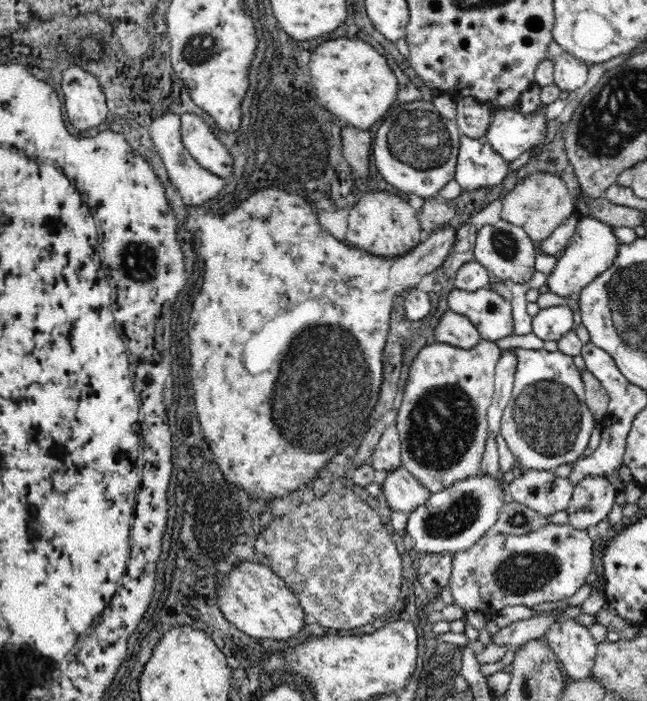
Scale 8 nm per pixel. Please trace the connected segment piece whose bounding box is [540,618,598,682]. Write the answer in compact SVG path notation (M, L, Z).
M566 618L564 622L552 624L540 640L548 642L572 682L592 678L598 644L588 632L588 626Z

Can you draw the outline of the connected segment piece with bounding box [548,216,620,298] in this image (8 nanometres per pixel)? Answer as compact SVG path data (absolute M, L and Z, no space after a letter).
M584 218L578 222L576 234L572 236L568 248L558 256L558 264L548 276L548 290L556 296L570 298L572 294L582 294L582 290L596 278L602 276L612 264L618 254L620 240L614 236L614 228L596 220L596 218Z

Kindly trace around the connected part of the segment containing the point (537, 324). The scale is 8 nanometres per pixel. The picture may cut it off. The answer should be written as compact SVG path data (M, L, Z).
M568 306L544 308L534 316L532 334L542 342L560 342L568 332L574 332L574 312Z

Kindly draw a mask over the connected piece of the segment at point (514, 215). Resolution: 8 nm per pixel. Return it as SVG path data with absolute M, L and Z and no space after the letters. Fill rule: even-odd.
M536 172L524 178L514 190L510 190L500 200L502 200L502 220L524 228L536 244L550 238L550 234L558 226L562 226L574 214L574 208L576 208L576 198L570 192L564 178L560 178L558 174L546 174L546 172Z

